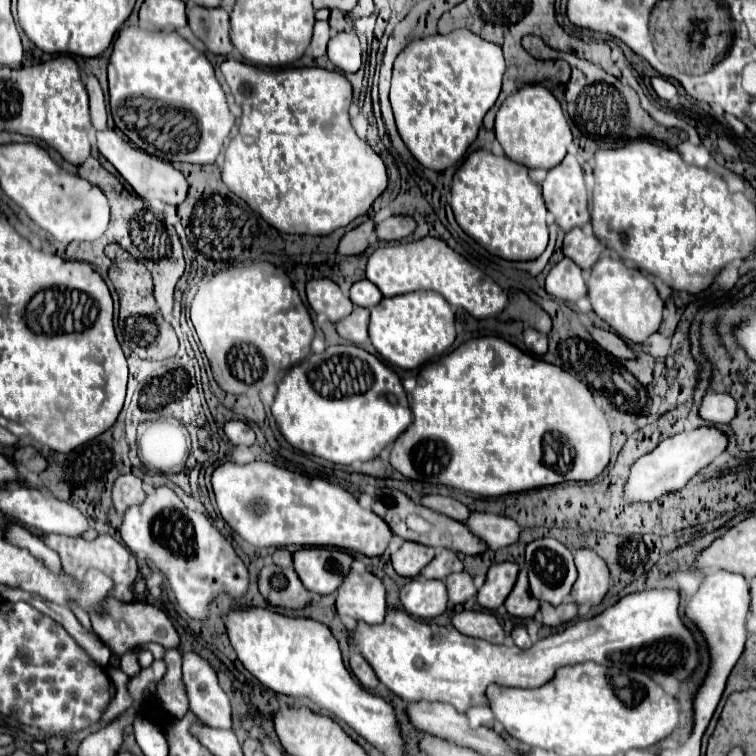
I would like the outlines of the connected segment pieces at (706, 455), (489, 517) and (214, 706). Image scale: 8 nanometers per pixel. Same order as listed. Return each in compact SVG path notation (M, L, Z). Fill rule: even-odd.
M701 426L695 430L685 430L677 436L671 436L667 440L663 440L653 452L641 456L633 468L631 468L631 476L629 482L625 486L625 496L627 500L633 502L651 502L657 500L659 496L667 494L667 492L675 492L685 488L685 484L705 466L709 466L729 444L727 434L723 434L717 428L709 428L709 426Z
M471 512L465 526L473 536L483 540L489 550L499 550L517 542L521 532L521 526L515 520L489 512Z
M195 652L183 656L183 680L189 694L189 710L215 728L233 726L233 710L227 694L217 682L215 670Z

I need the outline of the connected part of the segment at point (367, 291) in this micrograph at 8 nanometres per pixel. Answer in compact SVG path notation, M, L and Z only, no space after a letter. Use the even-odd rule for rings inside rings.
M359 280L351 286L351 302L355 306L363 306L363 308L373 308L381 302L383 294L379 292L379 288L375 284L371 284L369 280Z

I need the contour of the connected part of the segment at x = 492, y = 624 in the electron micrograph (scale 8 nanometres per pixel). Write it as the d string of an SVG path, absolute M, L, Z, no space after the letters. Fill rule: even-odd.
M463 610L463 612L457 612L451 618L451 622L461 634L469 634L473 638L483 638L483 640L495 642L495 644L503 644L503 640L505 640L505 632L493 614Z

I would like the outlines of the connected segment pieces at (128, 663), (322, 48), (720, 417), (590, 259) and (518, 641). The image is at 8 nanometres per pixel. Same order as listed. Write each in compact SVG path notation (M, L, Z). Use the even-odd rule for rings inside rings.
M137 646L135 650L131 650L131 652L127 652L127 654L123 656L123 660L121 660L121 668L123 668L123 672L125 672L127 676L135 676L135 674L139 674L141 666L139 666L139 662L137 662L137 654L139 654L141 648L143 648L143 646Z
M317 22L311 40L311 54L315 58L323 56L327 52L327 42L329 42L329 22Z
M707 394L699 414L711 424L729 424L737 416L737 402L731 394Z
M573 228L571 232L565 234L563 254L567 258L571 258L577 266L581 266L583 270L591 268L599 260L603 250L605 250L605 246L593 234L589 234L581 228Z
M525 626L513 628L511 638L513 638L515 646L519 646L519 648L523 648L523 650L525 650L525 648L531 648L531 644L533 644L533 640L531 640L531 636L527 634L527 628L525 628Z

